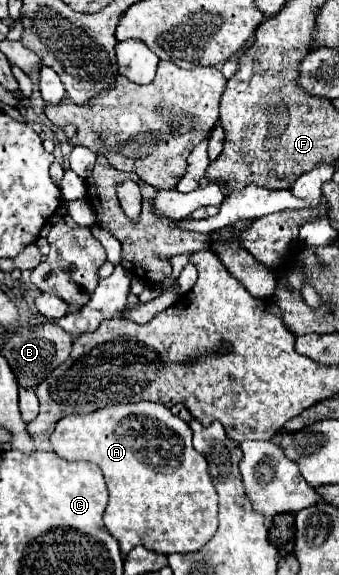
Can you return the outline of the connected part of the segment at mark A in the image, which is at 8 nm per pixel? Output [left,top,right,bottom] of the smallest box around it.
[49,402,217,554]

